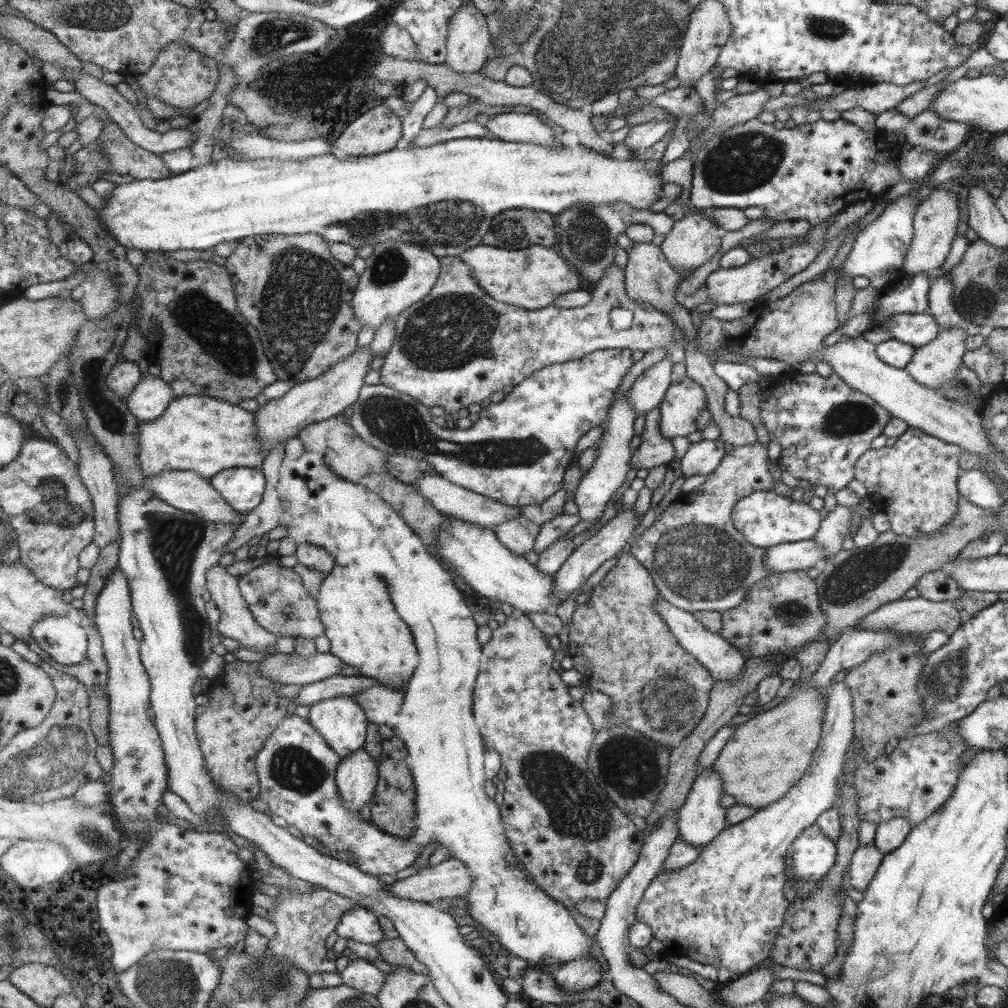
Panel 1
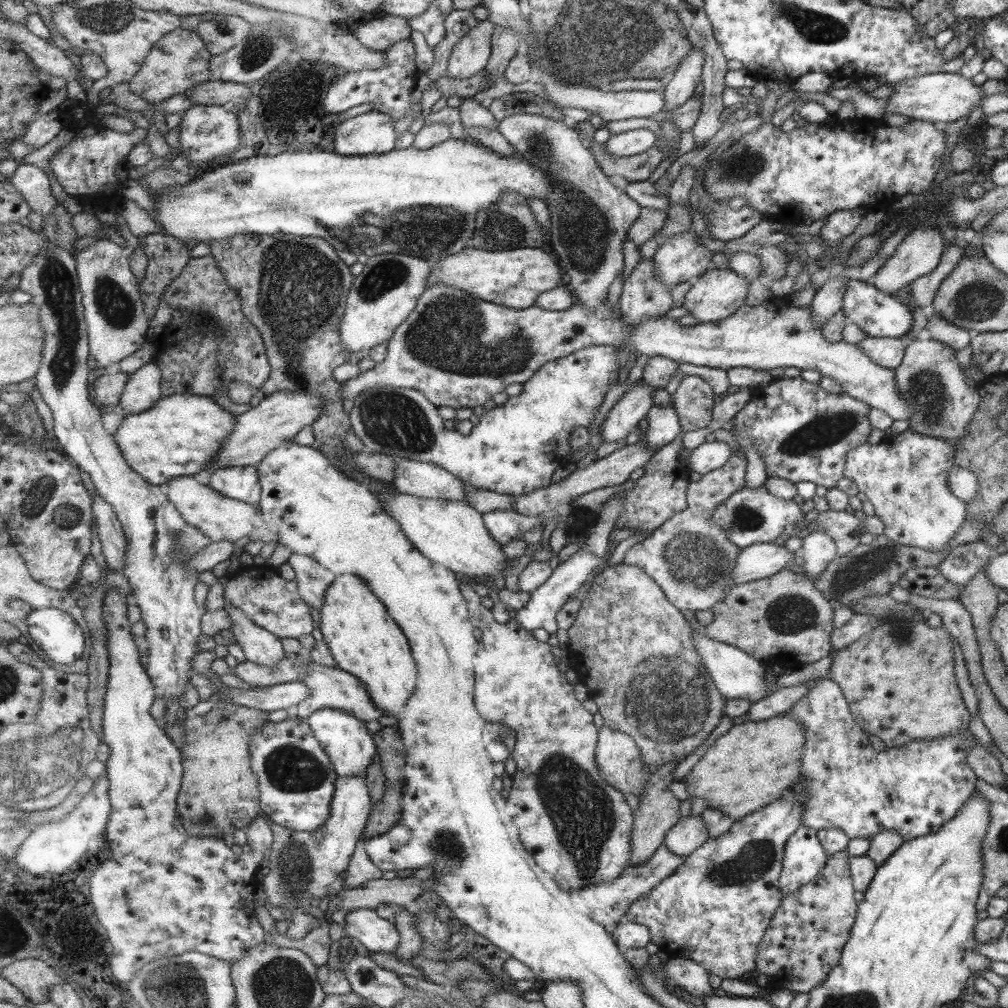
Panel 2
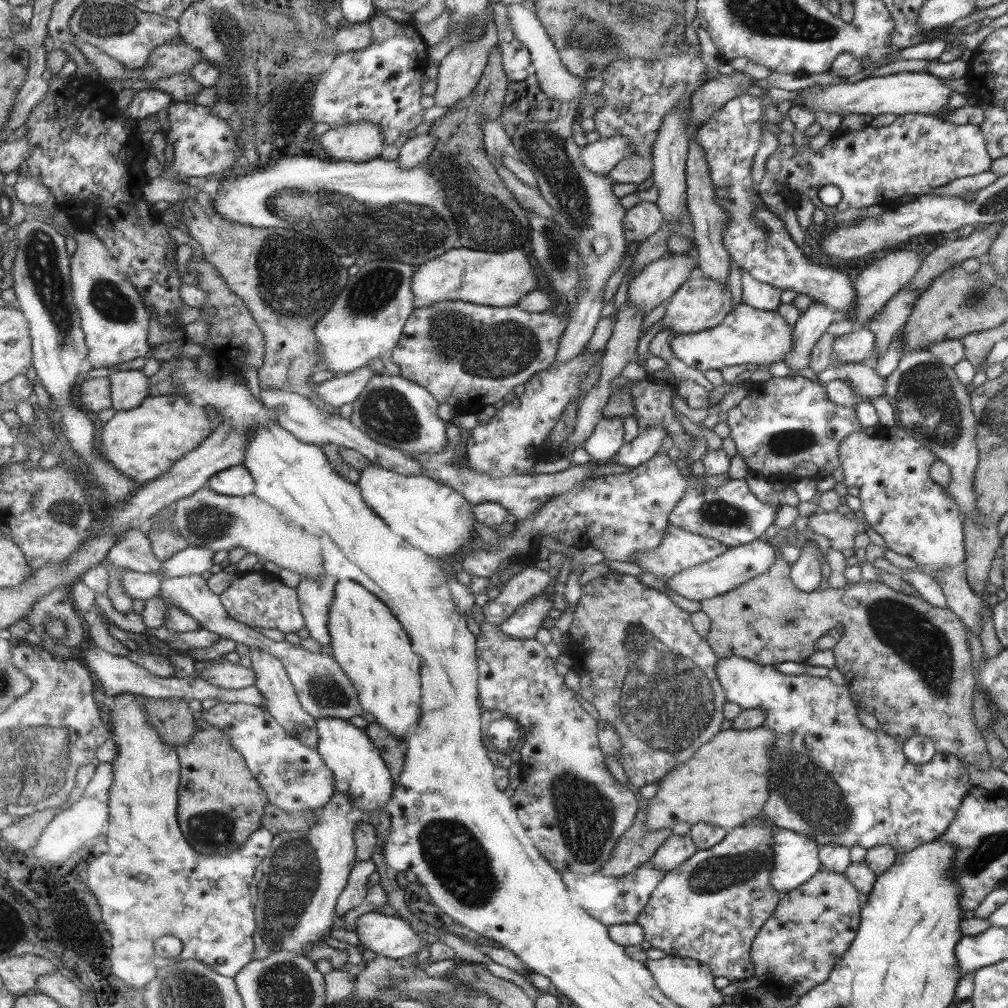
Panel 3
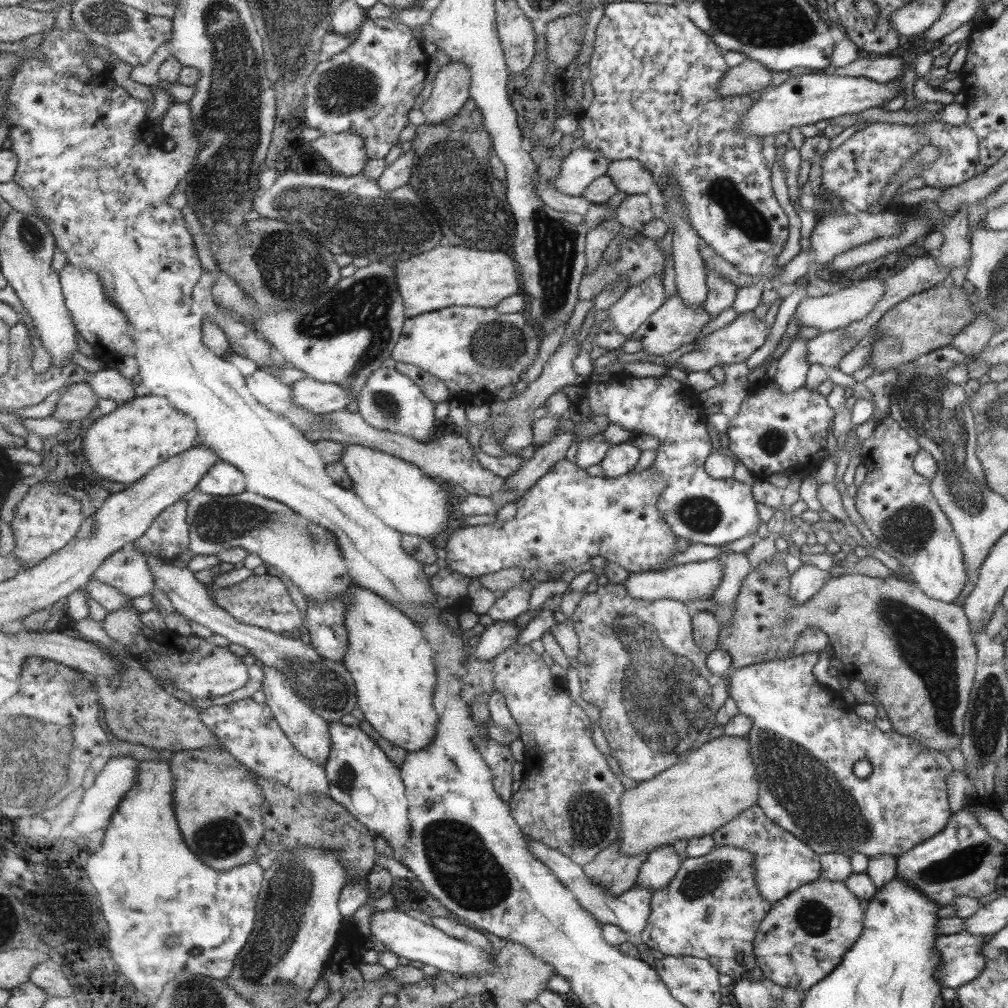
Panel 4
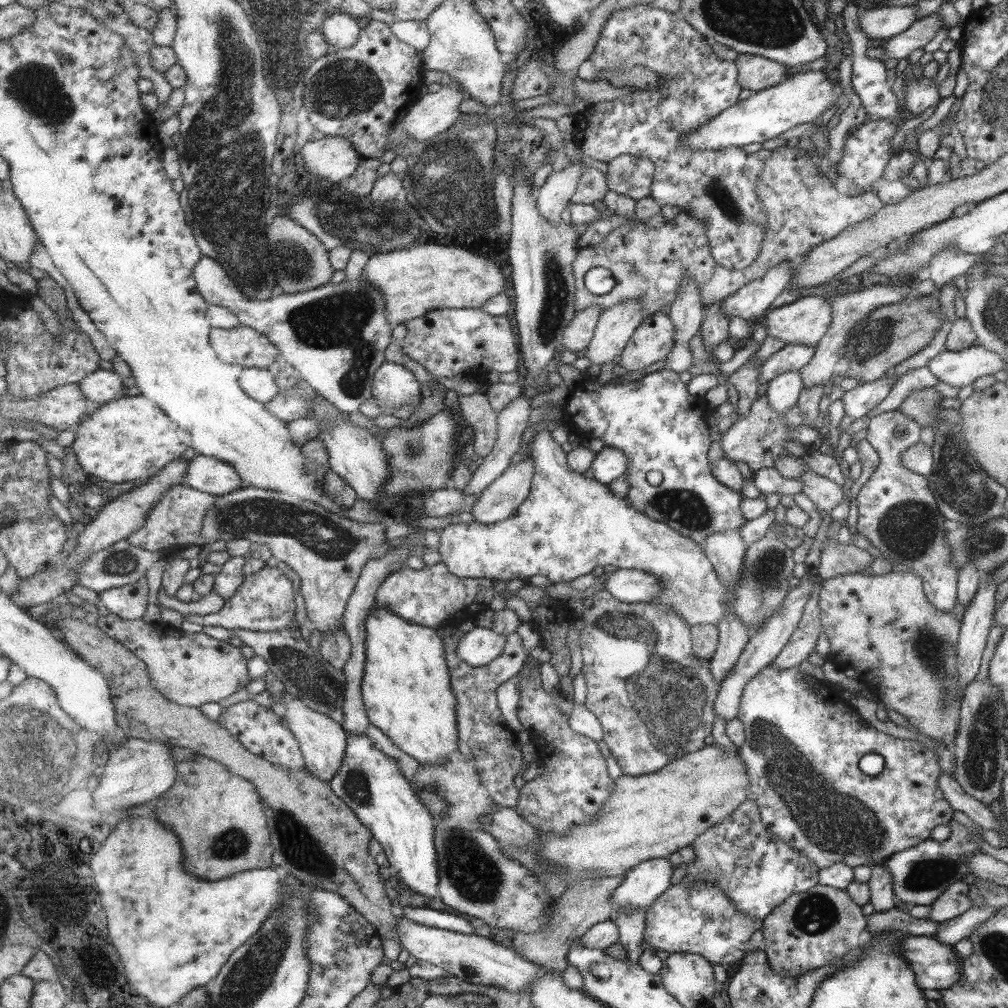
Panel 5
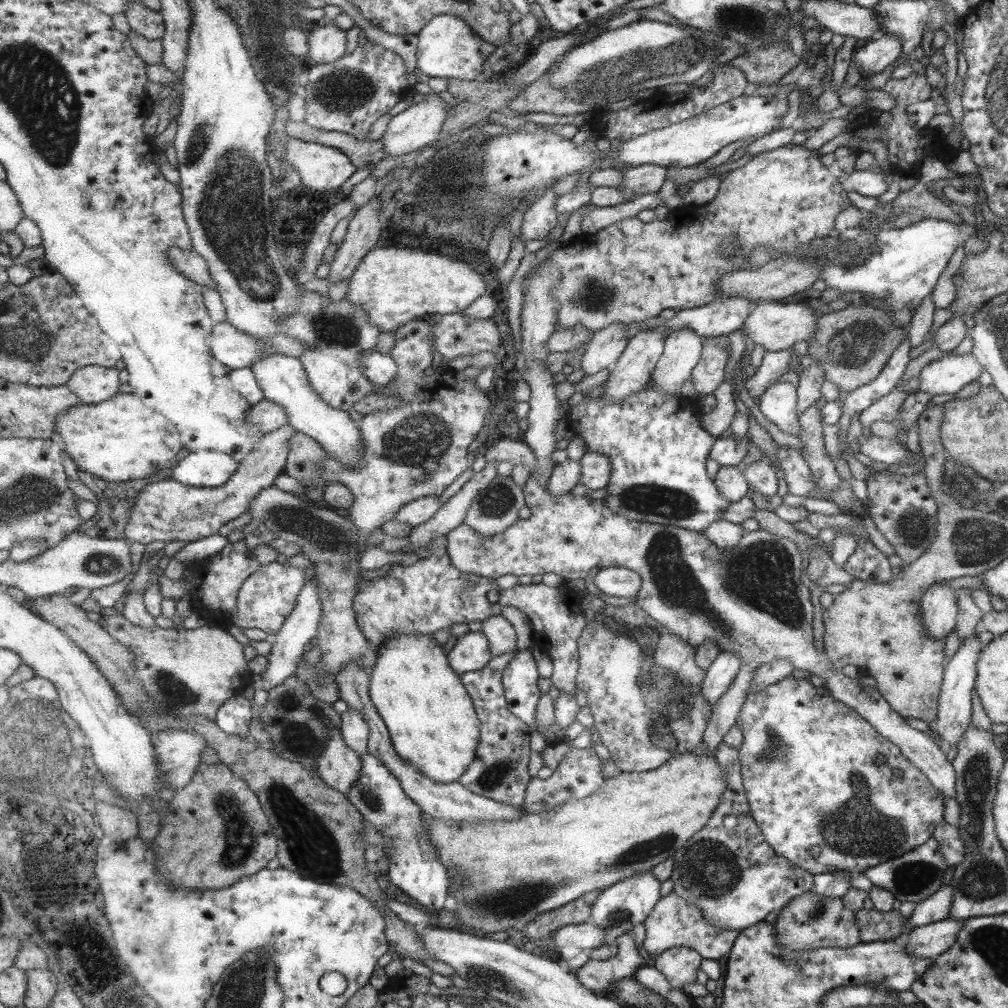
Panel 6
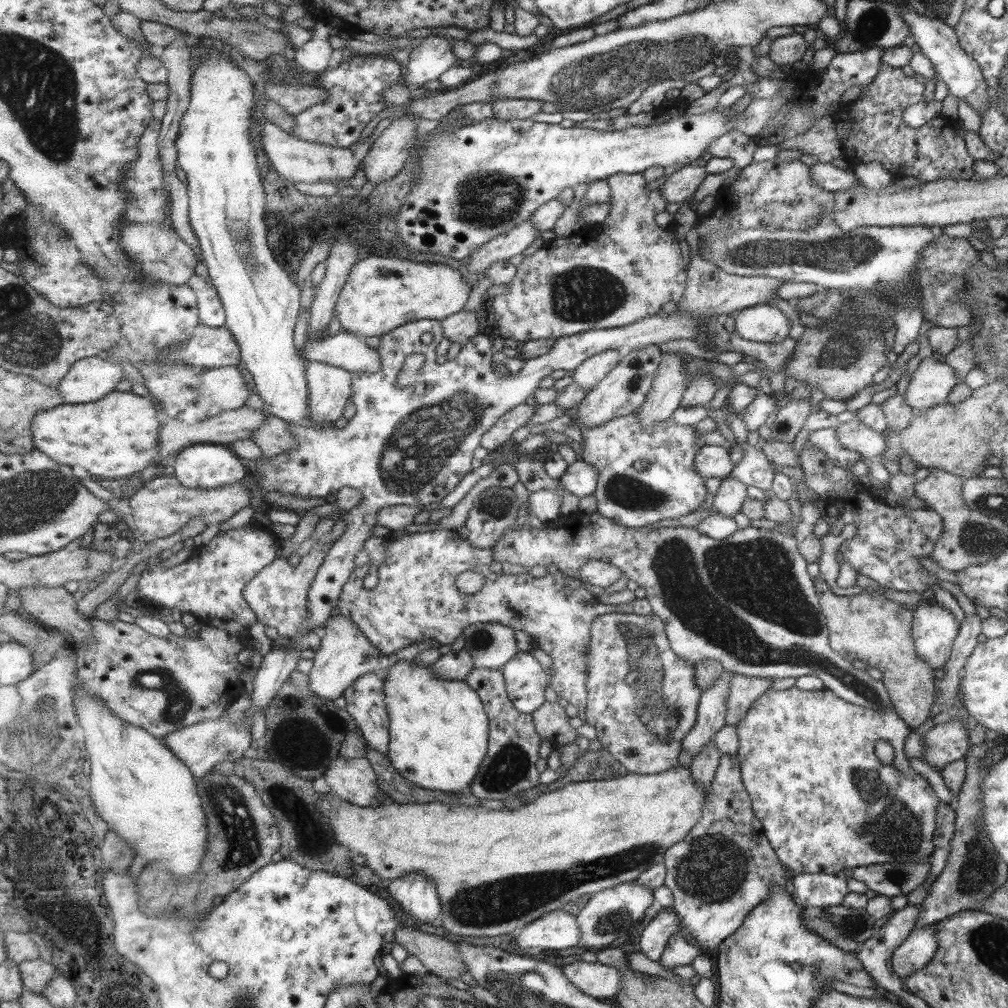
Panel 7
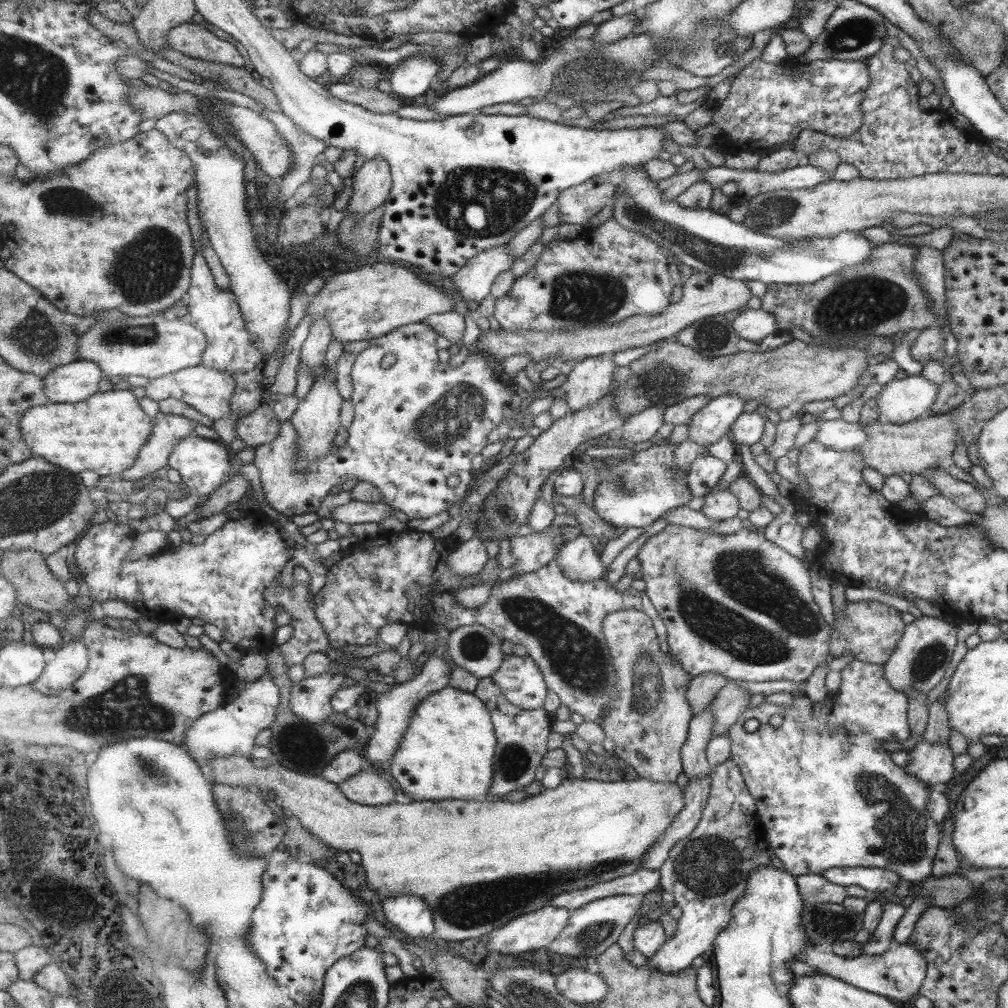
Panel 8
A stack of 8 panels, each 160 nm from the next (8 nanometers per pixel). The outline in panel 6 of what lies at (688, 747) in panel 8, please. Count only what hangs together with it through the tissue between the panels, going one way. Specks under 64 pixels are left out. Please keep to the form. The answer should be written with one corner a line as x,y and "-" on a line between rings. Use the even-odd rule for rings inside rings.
720,651
717,658
713,659
710,666
706,668
702,683
702,694
705,696
709,706
717,700
729,683
733,680
740,665
737,654

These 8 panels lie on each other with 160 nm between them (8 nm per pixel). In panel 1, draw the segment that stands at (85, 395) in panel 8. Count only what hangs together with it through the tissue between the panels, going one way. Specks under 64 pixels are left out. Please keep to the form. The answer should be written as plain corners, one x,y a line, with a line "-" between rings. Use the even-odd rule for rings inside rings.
145,373
143,378
128,396
127,403
141,423
153,422
165,414
177,396
172,385
161,376

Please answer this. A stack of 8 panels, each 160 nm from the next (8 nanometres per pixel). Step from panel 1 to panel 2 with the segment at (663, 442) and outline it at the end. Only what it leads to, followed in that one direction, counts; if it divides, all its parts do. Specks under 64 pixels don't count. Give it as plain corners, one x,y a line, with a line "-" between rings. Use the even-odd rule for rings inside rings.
647,419
640,420
638,422
640,428
640,438
632,445
624,445
623,447
616,449
609,455
594,460
589,466
581,469
575,469
570,475
568,475
562,482
553,483
545,488
534,490
529,494
520,494
513,497
513,509
511,511
517,512
517,514
523,514
523,516
533,516
533,518
541,518
541,520
555,520
558,517
568,519
574,516
573,510
570,508
571,502
581,496
581,494
587,494
590,490
596,488
603,488
604,486
613,486
614,484
621,484
628,479
628,474
631,474
633,470
641,468
650,458
654,455
654,450
650,449
643,440
643,435
646,434
648,429

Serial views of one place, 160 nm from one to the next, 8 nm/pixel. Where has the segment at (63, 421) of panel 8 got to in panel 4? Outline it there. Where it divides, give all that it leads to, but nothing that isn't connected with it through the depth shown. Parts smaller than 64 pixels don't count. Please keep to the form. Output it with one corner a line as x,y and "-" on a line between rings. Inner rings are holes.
143,395
131,399
129,402
118,404
114,411
101,416
88,430
83,432
80,442
84,446
82,453
87,456
87,465
93,466
95,472
101,474
99,477
109,482
123,482
123,484
131,486
172,456
193,448
198,436
200,436
200,428
197,421
171,406
167,397

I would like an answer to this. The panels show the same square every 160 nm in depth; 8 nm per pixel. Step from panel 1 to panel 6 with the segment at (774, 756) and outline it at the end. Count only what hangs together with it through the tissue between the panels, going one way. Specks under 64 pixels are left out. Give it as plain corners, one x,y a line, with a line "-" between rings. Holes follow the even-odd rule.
683,753
681,756
674,756
668,759
663,766
654,768
652,771
645,772
619,772
613,777
609,777
609,781
605,785
601,785
601,789
597,789
593,795
585,800
572,800
555,810
544,812
543,814
535,814
527,812
525,816
517,820
496,820
495,822
478,822
473,824
464,820
435,820
426,815
426,825
432,843
438,848
440,857
445,860
445,864
451,866
461,866
461,870
465,870
469,874
469,880
473,882
469,890
465,890
463,894
457,896
457,908
452,908
459,912
458,918
461,918
463,924
473,926
473,928
483,928
483,932
501,932
507,930
511,926
519,926
519,924
527,924
535,920
540,914
555,910
557,907
565,906
585,893
592,890
605,889
608,886
627,879
628,876
635,875
643,871
649,871
656,864
663,863
665,859
673,857
674,853
681,850
684,844
706,826
708,819
714,814
718,804
722,802
722,796
725,794
726,778
722,773
720,764
716,761
715,756
707,757
705,755
693,755
691,753

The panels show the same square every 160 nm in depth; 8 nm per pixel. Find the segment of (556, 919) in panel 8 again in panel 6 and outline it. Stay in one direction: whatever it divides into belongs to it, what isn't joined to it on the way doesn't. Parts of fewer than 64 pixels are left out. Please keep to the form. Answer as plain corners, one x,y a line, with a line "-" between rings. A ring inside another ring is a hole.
588,921
583,924
562,926
554,932
554,943
559,948
565,946
565,944
575,944
575,946
583,948
583,951
586,952
587,948
590,951
608,943
608,940
602,928
597,928
597,925

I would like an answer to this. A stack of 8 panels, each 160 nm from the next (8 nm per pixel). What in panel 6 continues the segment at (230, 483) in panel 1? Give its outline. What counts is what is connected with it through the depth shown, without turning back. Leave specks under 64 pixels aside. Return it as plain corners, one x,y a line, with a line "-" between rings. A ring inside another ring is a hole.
201,450
189,453
174,465
173,478
197,488
219,488
236,474
240,463
224,452

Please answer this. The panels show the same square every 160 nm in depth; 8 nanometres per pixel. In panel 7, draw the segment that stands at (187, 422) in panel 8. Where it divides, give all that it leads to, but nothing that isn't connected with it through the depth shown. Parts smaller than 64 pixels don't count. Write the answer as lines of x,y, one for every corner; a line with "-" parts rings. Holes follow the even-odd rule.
157,405
158,418
161,421
162,429
160,434
160,441
162,442
162,449
160,456
158,456
157,463
168,463
183,449
197,445
198,443
205,444
219,444
228,445
236,440
249,440
254,438
256,430
261,428
268,420
268,413
263,409
254,409
251,407
241,407
237,410
230,410
220,412
218,415
211,416
203,422
197,424
187,424
184,420
178,418
171,418
164,413
164,410

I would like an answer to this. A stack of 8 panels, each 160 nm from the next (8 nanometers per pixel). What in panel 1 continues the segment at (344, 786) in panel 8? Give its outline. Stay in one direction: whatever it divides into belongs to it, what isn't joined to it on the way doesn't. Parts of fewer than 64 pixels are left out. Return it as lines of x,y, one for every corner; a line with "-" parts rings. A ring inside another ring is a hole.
219,565
213,566
208,574
208,590
211,599
218,604
222,614
219,624
217,624
218,634
222,637
232,638
239,642
240,646
251,650
251,652
263,654
268,652
269,655
272,655
279,638
257,622
248,600
245,600
241,588
239,588
239,580
240,577
231,576
227,572
227,568

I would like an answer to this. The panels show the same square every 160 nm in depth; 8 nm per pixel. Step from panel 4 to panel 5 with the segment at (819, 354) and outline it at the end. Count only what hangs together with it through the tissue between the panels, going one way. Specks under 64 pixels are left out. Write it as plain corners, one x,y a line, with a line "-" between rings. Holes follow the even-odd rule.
786,344
762,362
758,385
770,381
775,375
785,371
798,371
811,360
815,345

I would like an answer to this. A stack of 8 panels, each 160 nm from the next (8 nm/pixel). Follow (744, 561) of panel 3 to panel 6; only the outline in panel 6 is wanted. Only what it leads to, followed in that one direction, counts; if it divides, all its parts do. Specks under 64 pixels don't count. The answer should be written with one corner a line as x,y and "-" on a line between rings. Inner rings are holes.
624,567
603,568
590,581
603,594
617,598
631,598
641,587
641,578

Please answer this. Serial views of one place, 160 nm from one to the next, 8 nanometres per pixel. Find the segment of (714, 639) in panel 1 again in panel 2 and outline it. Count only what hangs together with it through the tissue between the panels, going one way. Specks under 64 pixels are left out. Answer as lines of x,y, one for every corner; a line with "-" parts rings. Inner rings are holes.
692,630
692,636
693,645
696,646
704,667
708,669
709,676
715,682
716,689
725,699
745,699
754,703
766,695
766,684
764,683
766,666
762,662
749,656
741,649
735,648
735,646
709,640
695,630

